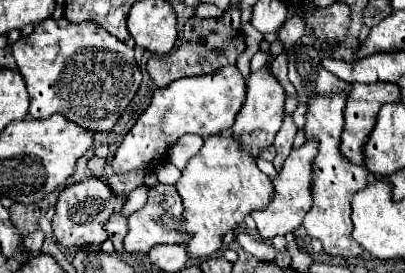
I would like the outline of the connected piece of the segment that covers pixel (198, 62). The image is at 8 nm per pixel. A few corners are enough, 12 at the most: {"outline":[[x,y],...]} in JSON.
{"outline":[[189,18],[181,42],[147,72],[163,88],[235,64],[245,38],[215,18]]}

